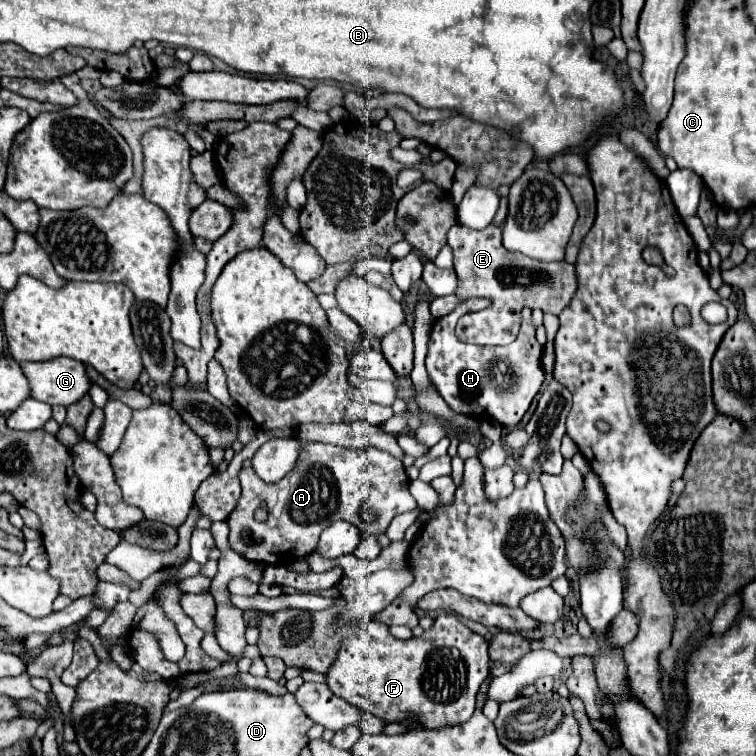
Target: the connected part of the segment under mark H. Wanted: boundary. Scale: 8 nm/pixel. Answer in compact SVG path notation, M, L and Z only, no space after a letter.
M466 299L452 313L436 319L428 339L428 355L426 369L436 385L442 399L456 411L464 415L490 417L504 425L506 429L514 429L524 413L528 411L532 399L540 391L544 383L542 369L542 345L536 341L536 329L532 325L532 311L526 307L522 311L522 327L514 343L504 347L482 347L458 341L454 335L456 321L468 311L480 311L482 299Z

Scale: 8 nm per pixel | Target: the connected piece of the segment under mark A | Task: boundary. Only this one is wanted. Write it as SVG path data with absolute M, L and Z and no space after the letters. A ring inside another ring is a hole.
M302 441L300 459L284 479L276 483L264 483L252 467L242 467L238 477L242 485L242 497L234 513L230 513L226 519L230 529L228 543L240 557L254 563L286 567L296 559L308 557L316 549L320 533L338 519L356 525L360 529L360 539L386 533L390 521L396 515L416 507L416 501L408 491L408 475L402 461L376 447L368 447L366 451ZM364 501L368 501L378 511L378 521L374 525L366 525L360 519L360 505ZM260 503L268 505L270 517L264 523L254 523L254 511ZM244 529L250 529L260 545L244 545L240 539Z

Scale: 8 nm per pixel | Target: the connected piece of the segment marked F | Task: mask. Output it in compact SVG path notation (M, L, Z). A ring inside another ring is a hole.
M438 615L428 631L406 641L392 637L388 625L368 621L364 629L344 639L338 659L328 671L328 687L336 697L348 701L354 707L360 707L362 711L386 723L404 723L404 719L414 715L426 729L438 729L448 723L464 723L468 721L468 717L472 717L476 709L476 693L480 683L488 675L488 667L488 643L482 635L468 629L454 615Z

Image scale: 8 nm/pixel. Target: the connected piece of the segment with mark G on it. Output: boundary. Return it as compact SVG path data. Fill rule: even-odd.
M60 357L56 361L24 363L22 369L30 381L32 397L48 405L70 407L92 387L92 381L86 375L86 365L74 359Z

